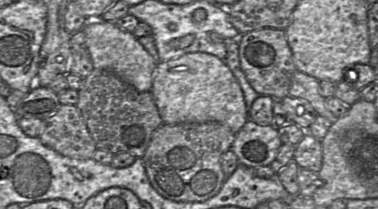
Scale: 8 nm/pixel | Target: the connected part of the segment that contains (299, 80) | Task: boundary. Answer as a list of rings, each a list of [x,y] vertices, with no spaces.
[[[296,69],[291,77],[289,96],[307,100],[318,115],[329,119],[332,123],[336,120],[327,108],[325,98],[319,93],[319,81],[316,78]]]

